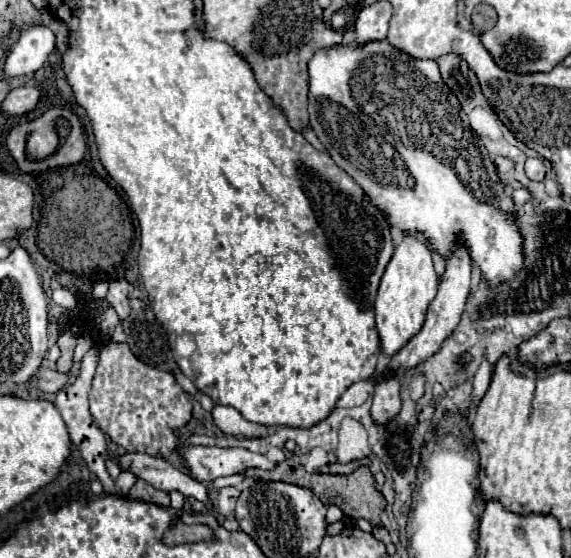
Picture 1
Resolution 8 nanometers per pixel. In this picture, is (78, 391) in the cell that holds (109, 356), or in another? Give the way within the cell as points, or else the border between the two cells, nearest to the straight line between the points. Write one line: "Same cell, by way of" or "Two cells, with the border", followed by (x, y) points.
Two cells, with the border (98, 342), (100, 358), (91, 384), (89, 410), (94, 423), (105, 433), (108, 440)

